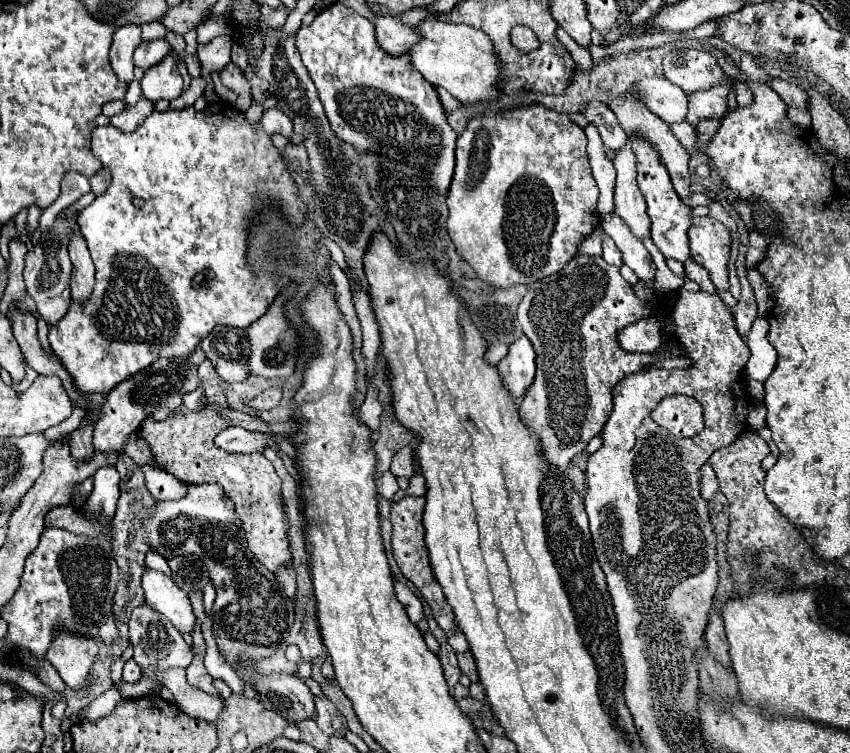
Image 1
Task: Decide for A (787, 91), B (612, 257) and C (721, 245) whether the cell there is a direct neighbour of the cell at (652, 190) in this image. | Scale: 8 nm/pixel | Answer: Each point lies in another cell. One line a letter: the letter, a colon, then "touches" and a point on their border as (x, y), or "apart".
A: apart
B: apart
C: touches (688, 239)

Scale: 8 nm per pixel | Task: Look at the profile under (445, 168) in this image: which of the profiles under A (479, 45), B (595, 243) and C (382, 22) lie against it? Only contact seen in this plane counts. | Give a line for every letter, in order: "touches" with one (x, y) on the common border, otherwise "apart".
A: touches (419, 71)
B: apart
C: touches (379, 45)

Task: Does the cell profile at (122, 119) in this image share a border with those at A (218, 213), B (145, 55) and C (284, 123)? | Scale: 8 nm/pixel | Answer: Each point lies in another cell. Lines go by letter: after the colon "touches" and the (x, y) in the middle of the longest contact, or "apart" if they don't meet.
A: touches (134, 129)
B: apart
C: apart

